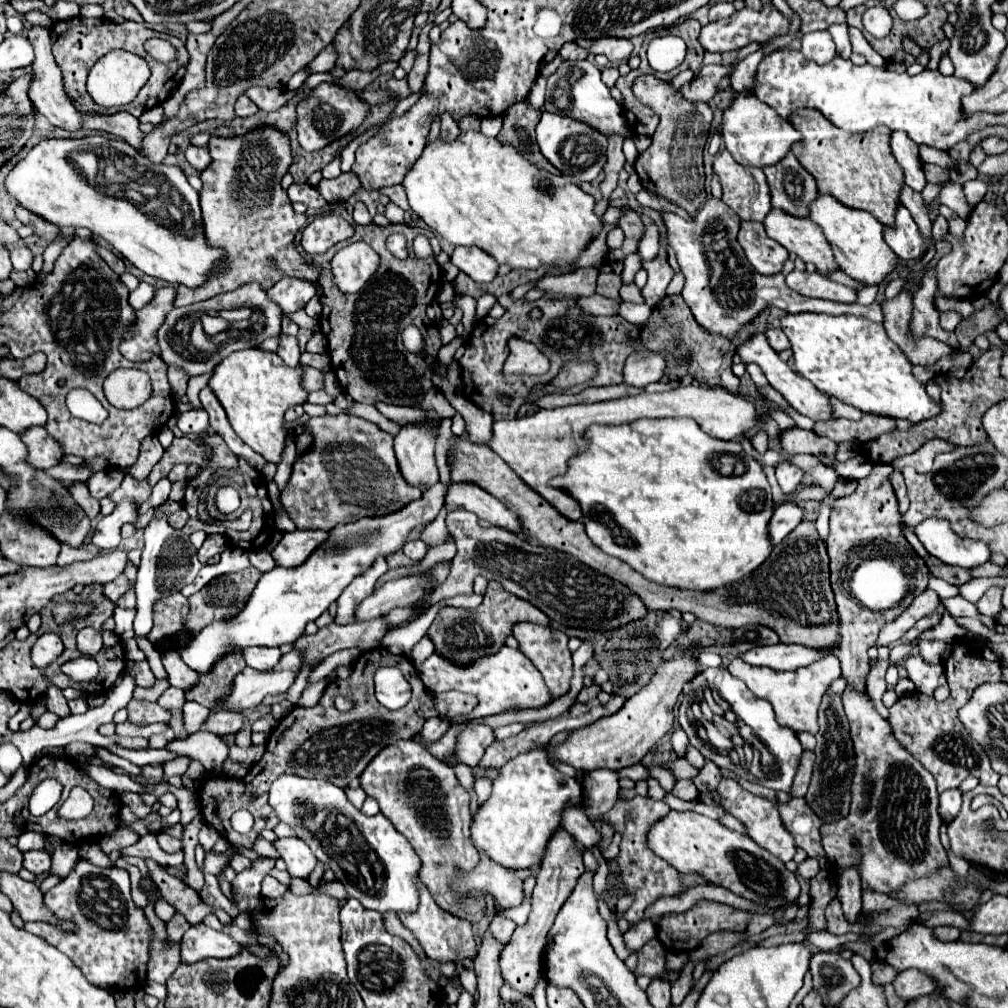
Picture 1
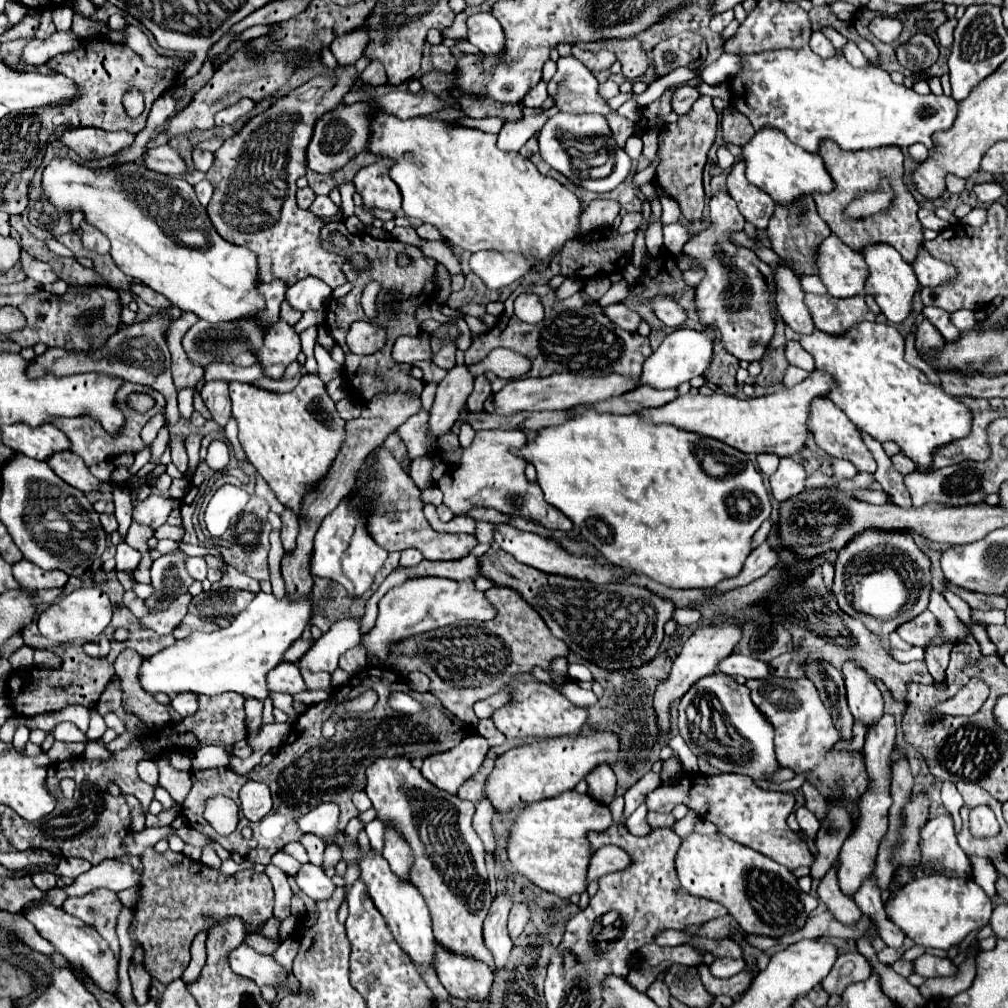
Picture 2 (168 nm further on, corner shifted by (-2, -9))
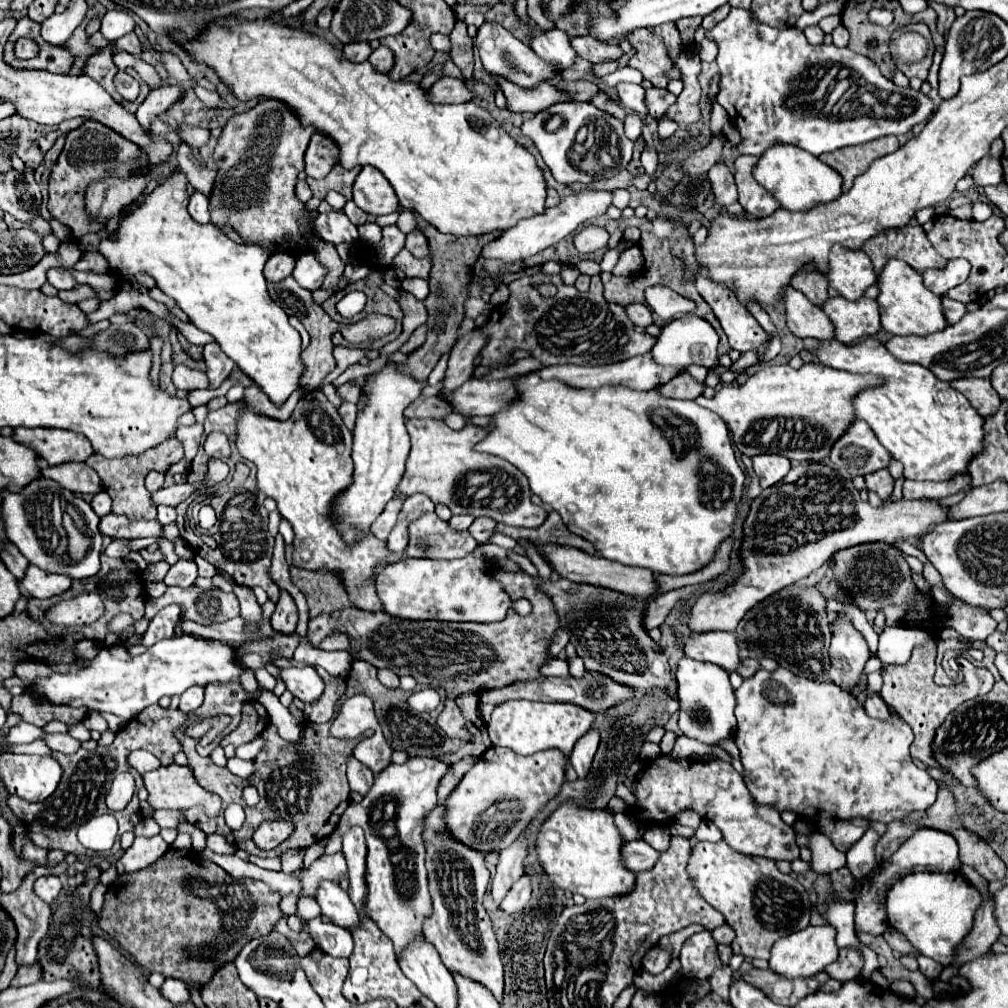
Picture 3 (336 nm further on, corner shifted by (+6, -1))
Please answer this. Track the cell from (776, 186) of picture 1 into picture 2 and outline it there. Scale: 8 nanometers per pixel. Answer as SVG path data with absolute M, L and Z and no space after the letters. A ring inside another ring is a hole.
M797 197L797 201L793 201L793 205L777 205L775 213L771 215L769 227L767 227L769 239L771 239L771 247L785 259L785 261L793 261L795 263L795 273L803 275L803 273L817 273L817 267L813 263L813 253L817 251L819 243L829 237L831 229L825 221L821 221L817 209L815 209L815 201L813 197Z

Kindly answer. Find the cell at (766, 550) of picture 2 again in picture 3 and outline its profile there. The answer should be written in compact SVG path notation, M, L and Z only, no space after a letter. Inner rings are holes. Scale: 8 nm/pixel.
M683 587L683 589L675 589L675 591L667 591L663 593L663 597L659 597L657 601L651 601L649 607L645 609L645 619L643 619L643 629L651 631L653 627L659 627L665 617L669 615L669 611L673 609L673 605L677 603L677 599L683 597L691 597L695 587Z

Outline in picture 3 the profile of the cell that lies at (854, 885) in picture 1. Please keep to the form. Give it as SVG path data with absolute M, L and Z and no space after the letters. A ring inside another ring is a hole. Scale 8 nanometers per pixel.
M871 693L871 695L867 695L867 699L865 699L865 711L867 711L867 715L871 715L871 717L877 717L877 719L887 719L891 713L889 713L889 707L885 705L885 701L881 699L881 695L879 693Z

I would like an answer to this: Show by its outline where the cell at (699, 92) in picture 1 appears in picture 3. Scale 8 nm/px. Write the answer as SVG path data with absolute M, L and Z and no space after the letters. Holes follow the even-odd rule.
M645 89L645 105L647 105L647 113L655 119L659 119L673 103L675 103L675 95L671 95L667 89Z

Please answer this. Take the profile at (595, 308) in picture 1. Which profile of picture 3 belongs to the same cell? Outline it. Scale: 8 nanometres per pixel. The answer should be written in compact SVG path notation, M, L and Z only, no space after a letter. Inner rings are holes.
M633 303L633 305L627 305L625 309L627 309L629 319L631 319L635 325L639 325L639 327L649 327L649 325L653 325L653 323L655 323L653 313L649 311L649 307L647 307L647 305Z

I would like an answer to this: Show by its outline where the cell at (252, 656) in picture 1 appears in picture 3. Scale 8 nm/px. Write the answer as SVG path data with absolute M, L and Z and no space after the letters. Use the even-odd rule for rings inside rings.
M313 667L281 669L281 677L283 677L287 689L307 705L315 703L325 691L325 683Z

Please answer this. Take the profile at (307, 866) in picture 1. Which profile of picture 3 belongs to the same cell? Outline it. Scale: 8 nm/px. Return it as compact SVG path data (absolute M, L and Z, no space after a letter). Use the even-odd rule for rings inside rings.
M323 881L317 891L317 903L327 919L331 919L333 925L343 927L347 931L353 931L359 927L359 913L355 905L351 903L349 895L331 881Z

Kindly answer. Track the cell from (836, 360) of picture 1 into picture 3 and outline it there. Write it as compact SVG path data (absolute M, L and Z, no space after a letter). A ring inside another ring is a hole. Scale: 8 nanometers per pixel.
M875 337L847 347L839 341L823 341L817 357L823 365L881 375L885 383L867 389L855 397L855 413L867 421L879 443L905 465L905 479L913 481L949 481L955 475L967 475L973 457L983 453L983 417L971 407L965 395L949 383L939 381L929 369L905 363L893 357Z

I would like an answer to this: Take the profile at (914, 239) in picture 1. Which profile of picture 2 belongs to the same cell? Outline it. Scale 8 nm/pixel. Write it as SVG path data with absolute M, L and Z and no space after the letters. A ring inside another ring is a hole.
M919 245L919 253L917 253L915 261L911 263L911 267L913 267L915 275L917 275L917 281L923 287L941 285L941 283L949 281L951 277L955 277L955 273L957 273L957 269L953 265L947 265L947 263L943 263L939 259L931 257L923 245Z

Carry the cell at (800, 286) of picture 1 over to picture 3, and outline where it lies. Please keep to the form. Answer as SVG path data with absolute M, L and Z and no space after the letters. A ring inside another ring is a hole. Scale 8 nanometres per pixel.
M833 297L823 305L823 311L835 325L837 341L845 345L881 331L879 303L875 299L863 297L861 301L847 301L843 297Z

